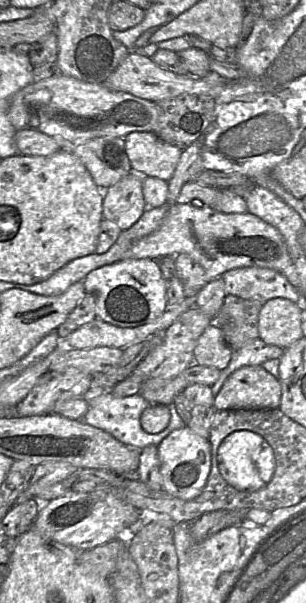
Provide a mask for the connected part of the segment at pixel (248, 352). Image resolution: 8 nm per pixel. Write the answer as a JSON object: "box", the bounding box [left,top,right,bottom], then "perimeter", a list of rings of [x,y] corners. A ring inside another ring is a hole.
{"box":[211,338,285,396],"perimeter":[[[260,338],[232,351],[231,360],[218,380],[211,386],[214,396],[218,394],[226,379],[236,370],[245,366],[261,366],[272,376],[279,379],[280,358],[285,349],[266,344]]]}

